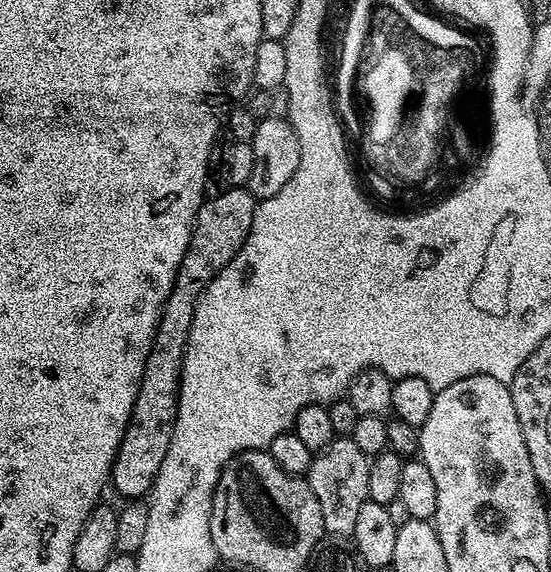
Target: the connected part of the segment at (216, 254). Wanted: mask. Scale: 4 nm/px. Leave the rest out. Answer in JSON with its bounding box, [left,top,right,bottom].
[110,186,255,501]

